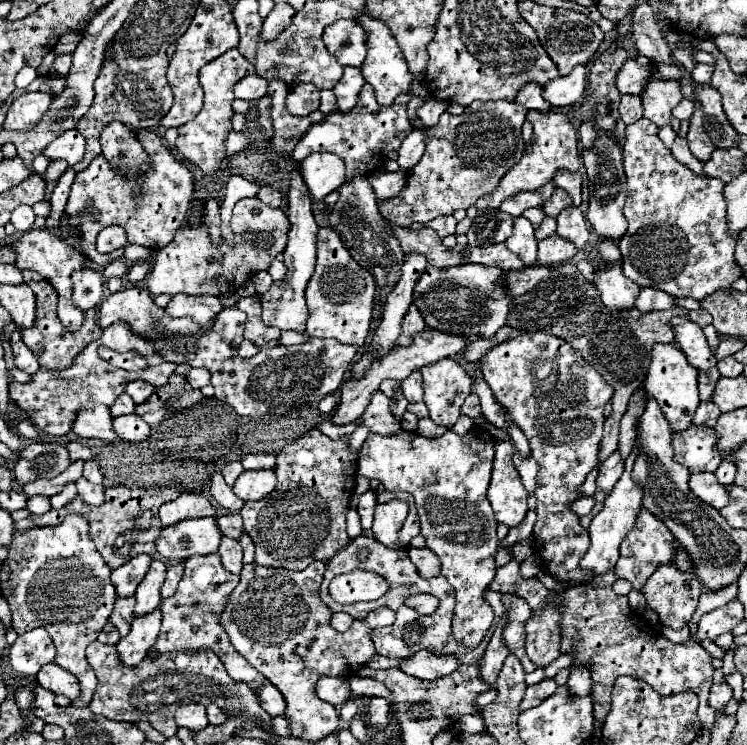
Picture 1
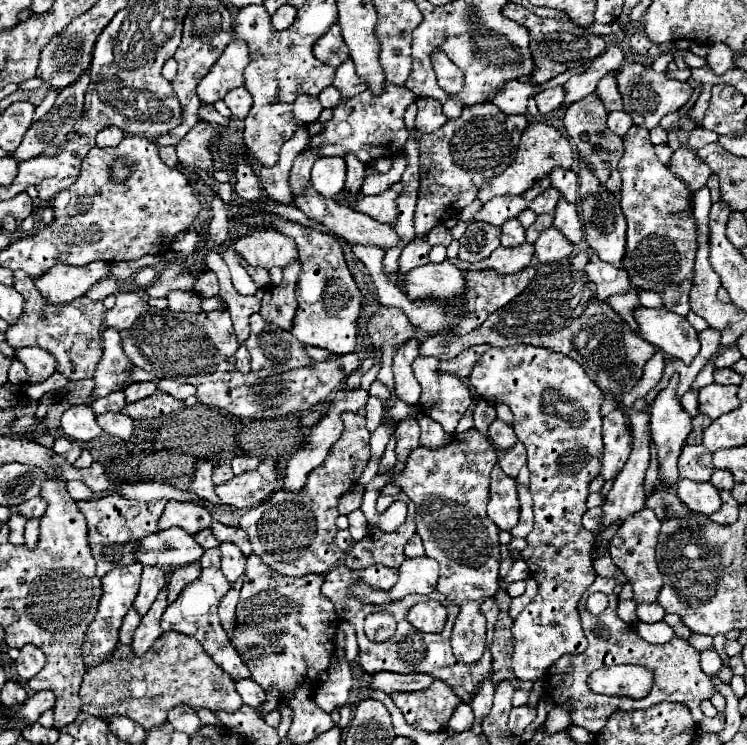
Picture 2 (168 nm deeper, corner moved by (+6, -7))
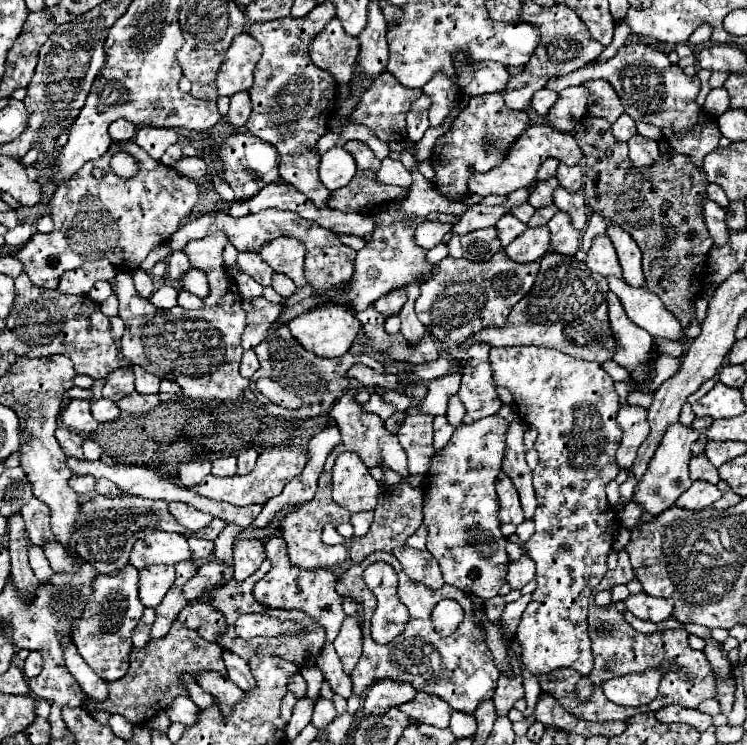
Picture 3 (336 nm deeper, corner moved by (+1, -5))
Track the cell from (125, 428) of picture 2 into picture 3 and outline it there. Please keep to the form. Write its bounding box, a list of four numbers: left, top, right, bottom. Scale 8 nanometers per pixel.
[91,398,121,422]

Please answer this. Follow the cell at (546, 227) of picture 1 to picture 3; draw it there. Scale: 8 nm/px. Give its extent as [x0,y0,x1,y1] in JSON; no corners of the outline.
[527,204,559,228]

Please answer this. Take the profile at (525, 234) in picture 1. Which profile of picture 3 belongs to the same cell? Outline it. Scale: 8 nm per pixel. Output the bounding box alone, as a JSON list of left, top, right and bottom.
[495,214,527,248]

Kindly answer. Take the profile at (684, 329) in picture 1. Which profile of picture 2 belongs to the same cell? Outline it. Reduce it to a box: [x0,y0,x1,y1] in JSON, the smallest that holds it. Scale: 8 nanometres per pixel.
[636,308,698,364]

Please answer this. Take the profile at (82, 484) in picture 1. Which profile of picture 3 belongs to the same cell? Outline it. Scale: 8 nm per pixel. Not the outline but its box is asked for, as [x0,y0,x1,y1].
[69,474,95,494]

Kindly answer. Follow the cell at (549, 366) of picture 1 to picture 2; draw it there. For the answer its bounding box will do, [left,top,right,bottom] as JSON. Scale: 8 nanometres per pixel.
[470,344,604,680]

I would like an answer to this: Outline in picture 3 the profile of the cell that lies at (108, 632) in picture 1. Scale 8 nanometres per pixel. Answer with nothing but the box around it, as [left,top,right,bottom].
[71,564,145,682]

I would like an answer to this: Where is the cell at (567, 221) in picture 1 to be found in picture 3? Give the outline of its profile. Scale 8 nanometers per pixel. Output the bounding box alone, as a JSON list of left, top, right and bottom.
[553,188,587,230]

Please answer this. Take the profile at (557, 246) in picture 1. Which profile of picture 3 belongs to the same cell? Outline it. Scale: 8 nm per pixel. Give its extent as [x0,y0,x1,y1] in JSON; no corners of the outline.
[547,212,581,256]

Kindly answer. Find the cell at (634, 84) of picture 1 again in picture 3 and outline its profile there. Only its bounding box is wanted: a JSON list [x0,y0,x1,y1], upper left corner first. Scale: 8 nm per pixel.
[583,80,625,122]

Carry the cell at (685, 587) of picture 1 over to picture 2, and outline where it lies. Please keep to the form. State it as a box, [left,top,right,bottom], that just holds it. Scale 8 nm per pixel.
[610,508,662,604]

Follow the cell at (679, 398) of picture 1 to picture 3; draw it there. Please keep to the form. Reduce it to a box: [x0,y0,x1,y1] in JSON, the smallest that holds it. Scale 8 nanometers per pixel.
[633,422,699,514]

